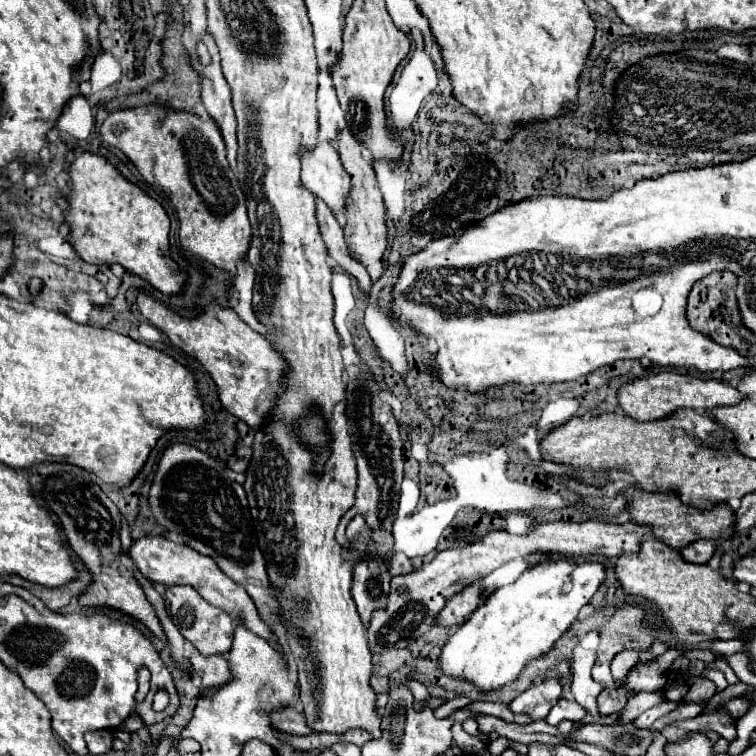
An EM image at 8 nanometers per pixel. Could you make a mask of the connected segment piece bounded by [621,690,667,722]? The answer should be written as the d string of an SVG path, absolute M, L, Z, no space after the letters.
M657 690L657 692L637 692L635 696L631 696L631 700L627 702L627 706L621 712L621 720L623 722L633 722L639 714L643 714L645 710L661 704L665 698L665 690Z

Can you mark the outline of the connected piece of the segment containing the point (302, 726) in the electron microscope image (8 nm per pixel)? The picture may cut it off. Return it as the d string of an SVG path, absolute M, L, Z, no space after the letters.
M285 708L281 712L273 712L273 728L287 732L287 734L311 734L311 728L307 728L307 718L303 716L301 710Z

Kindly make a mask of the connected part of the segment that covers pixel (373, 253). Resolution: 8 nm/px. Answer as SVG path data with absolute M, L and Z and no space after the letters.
M339 130L337 138L333 140L335 146L339 146L339 156L341 162L345 166L345 170L351 176L351 192L347 194L347 212L345 212L345 240L347 246L353 254L353 258L357 258L369 272L371 280L379 280L383 274L383 252L387 246L387 226L385 226L385 206L383 206L383 196L377 184L377 176L371 168L371 164L367 162L367 158L363 156L363 144L347 130Z

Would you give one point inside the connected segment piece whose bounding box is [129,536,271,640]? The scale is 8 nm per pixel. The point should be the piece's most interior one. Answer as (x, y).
(160, 560)

